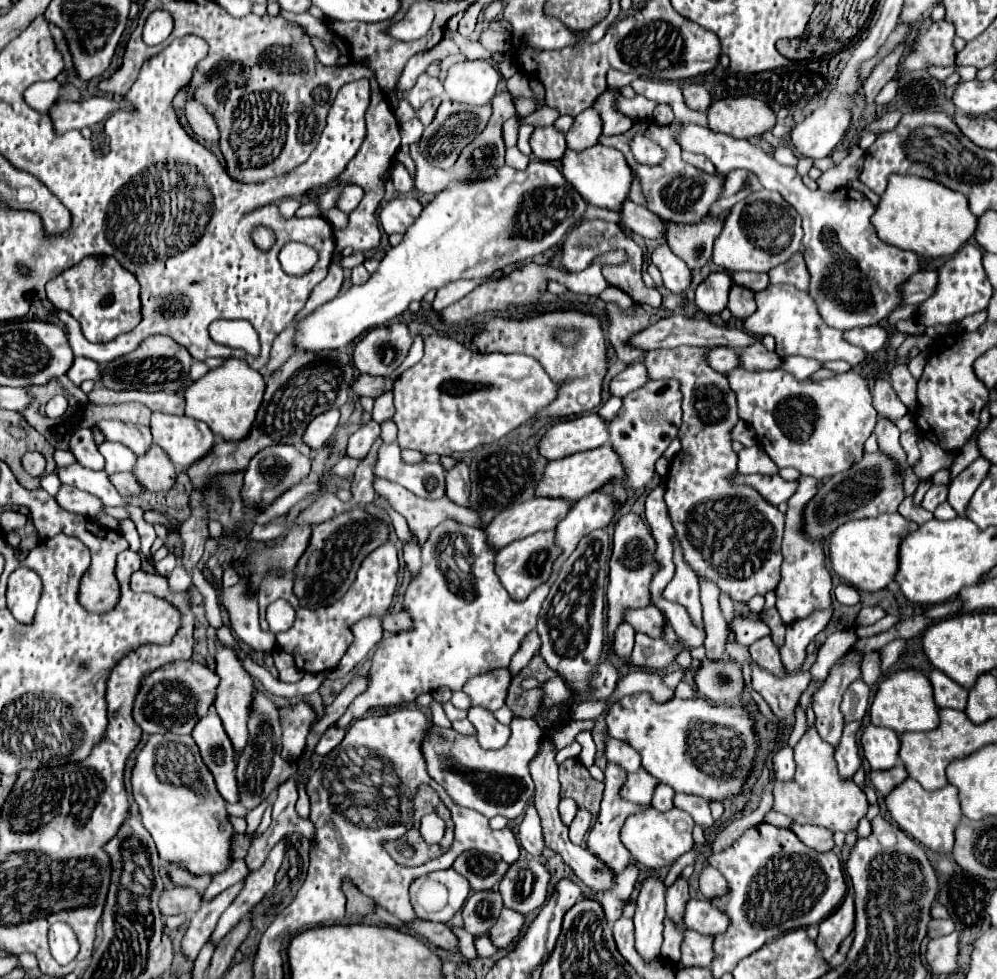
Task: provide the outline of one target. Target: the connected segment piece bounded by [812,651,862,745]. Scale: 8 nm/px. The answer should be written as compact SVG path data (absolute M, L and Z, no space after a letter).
M852 651L844 655L844 663L836 663L830 669L828 679L812 697L812 709L816 713L816 729L824 741L836 745L842 737L844 715L840 711L842 695L848 685L860 679L860 661L862 655Z

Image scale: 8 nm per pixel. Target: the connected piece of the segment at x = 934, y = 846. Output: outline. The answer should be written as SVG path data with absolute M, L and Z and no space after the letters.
M906 779L886 797L886 807L892 819L900 825L900 829L906 831L912 839L916 839L918 843L922 843L924 847L936 853L944 853L944 855L952 853L954 831L962 819L960 797L954 785L946 785L944 789L938 791L926 791L914 779Z

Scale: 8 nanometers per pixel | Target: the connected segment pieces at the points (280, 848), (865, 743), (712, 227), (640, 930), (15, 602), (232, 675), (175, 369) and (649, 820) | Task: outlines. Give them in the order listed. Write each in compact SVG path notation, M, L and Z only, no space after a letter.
M282 839L268 855L266 863L262 865L262 869L254 871L248 879L246 879L246 885L242 889L242 893L236 897L236 901L222 913L218 925L216 925L216 931L212 935L212 941L218 943L218 939L222 939L236 923L238 923L238 917L248 909L252 907L254 903L262 901L264 895L274 887L274 877L276 877L276 871L280 869L282 861L284 861L284 855L286 855L286 839Z
M868 725L862 735L862 747L864 747L864 757L868 759L874 771L892 769L898 763L900 739L898 733L894 733L892 729Z
M726 213L718 219L706 217L702 225L694 225L694 229L682 229L682 225L670 223L670 229L666 229L666 241L692 269L700 269L712 257L712 243L718 237L724 219Z
M658 873L648 875L640 885L640 895L636 899L636 949L650 961L660 955L662 945L662 919L664 919L664 895L666 885Z
M16 569L8 579L8 609L22 623L32 623L42 595L40 577L28 569Z
M222 647L216 653L216 673L220 677L220 685L218 685L218 697L216 697L214 707L216 707L216 711L218 711L218 715L224 723L226 733L230 735L230 741L232 741L234 749L242 751L246 747L246 741L248 741L246 717L248 717L248 709L250 709L250 693L254 693L252 677L246 673L246 669L242 667L236 653L228 647Z
M150 335L146 341L142 341L142 345L134 351L128 353L126 357L120 357L118 361L106 363L104 371L102 371L102 385L110 387L110 389L142 389L142 391L182 391L188 387L190 381L190 365L192 365L192 355L188 353L188 349L176 341L172 341L166 335Z
M648 805L646 809L642 809L626 819L620 839L638 863L658 871L658 869L666 869L668 865L672 865L682 853L688 853L694 849L692 827L694 827L694 821L686 811L672 807L670 811L662 813L662 811L654 809L652 805Z

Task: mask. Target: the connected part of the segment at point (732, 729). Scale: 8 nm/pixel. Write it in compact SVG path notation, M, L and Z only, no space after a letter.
M634 693L634 695L626 695L622 697L620 701L616 701L614 705L610 705L610 709L606 711L606 727L608 727L608 735L614 737L614 739L620 739L624 743L628 743L632 749L636 749L642 757L642 767L652 775L656 777L660 783L666 783L670 785L676 793L694 793L694 795L700 795L708 801L722 801L722 799L728 799L728 797L734 797L742 791L742 785L746 781L746 777L750 775L750 769L752 769L752 759L754 759L754 753L756 753L756 741L754 741L754 731L752 731L752 725L754 725L754 719L746 713L746 709L742 707L714 707L710 705L710 701L706 701L704 697L694 697L694 699L668 699L668 701L654 701L650 693Z

